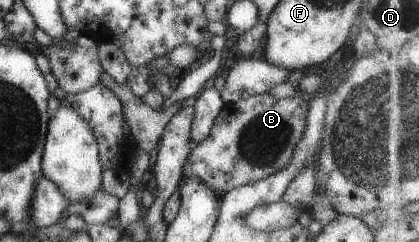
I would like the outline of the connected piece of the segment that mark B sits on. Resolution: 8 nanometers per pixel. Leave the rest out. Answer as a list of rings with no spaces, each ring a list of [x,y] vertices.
[[[262,93],[226,103],[214,118],[210,134],[188,153],[181,176],[200,179],[209,189],[221,195],[274,174],[289,163],[296,143],[302,138],[307,110],[307,100],[301,94],[295,94],[292,98],[276,99],[268,93]]]

